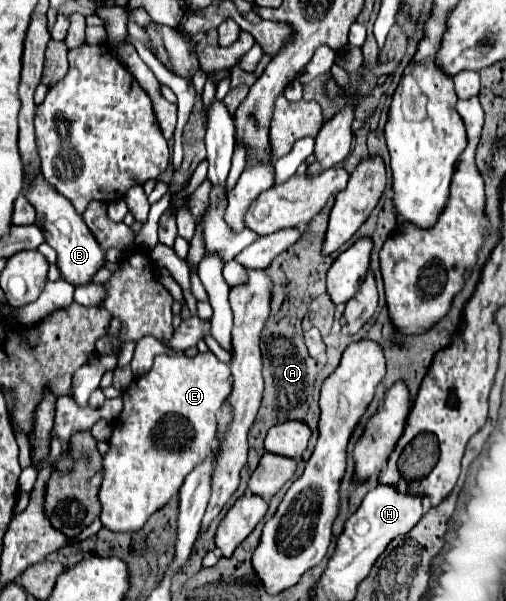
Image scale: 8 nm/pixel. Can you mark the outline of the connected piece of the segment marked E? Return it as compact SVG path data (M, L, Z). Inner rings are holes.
M176 352L176 354L158 354L154 358L154 364L152 368L144 374L144 376L138 376L132 380L132 386L128 386L128 390L124 390L122 394L123 409L119 416L114 420L114 434L110 438L110 450L108 454L104 456L104 482L102 482L102 488L100 488L100 504L102 504L102 514L100 514L100 520L106 528L114 530L114 532L134 532L134 530L140 530L144 526L144 522L158 510L162 508L178 490L180 486L184 484L184 478L204 460L208 458L208 454L212 452L212 442L216 440L216 414L222 406L222 402L226 400L226 396L230 394L232 386L230 386L230 366L220 362L212 352L204 352L204 354L196 354L196 356L186 356L184 352Z

